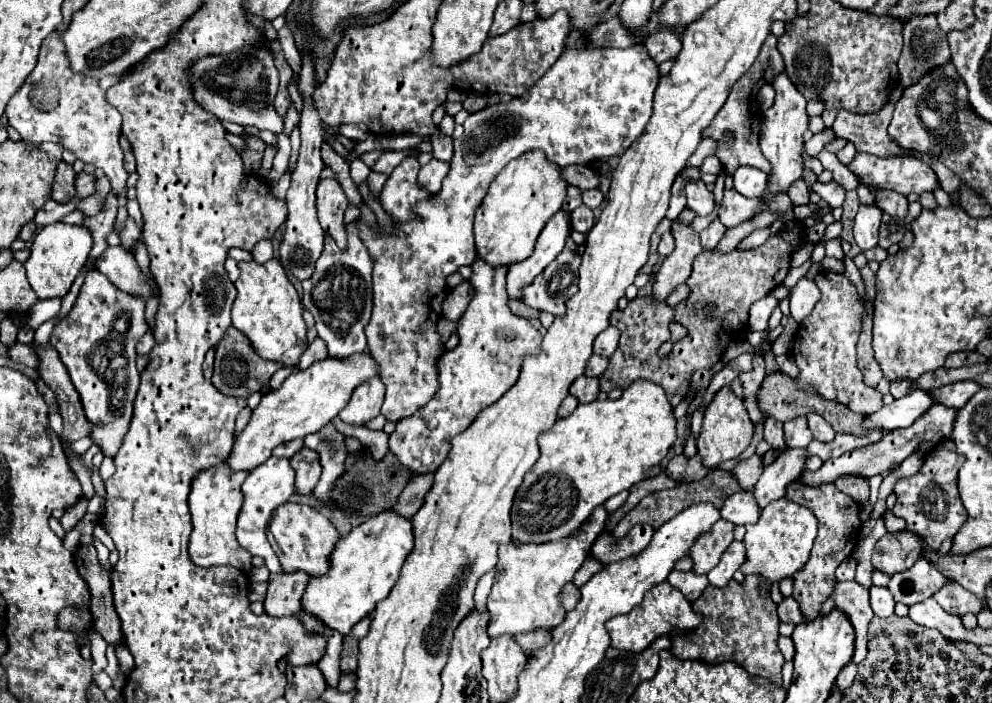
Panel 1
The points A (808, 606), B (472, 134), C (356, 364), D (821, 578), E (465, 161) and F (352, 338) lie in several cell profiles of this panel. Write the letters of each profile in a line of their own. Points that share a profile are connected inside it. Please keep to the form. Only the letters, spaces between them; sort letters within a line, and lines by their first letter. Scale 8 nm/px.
A D
B E
C
F

